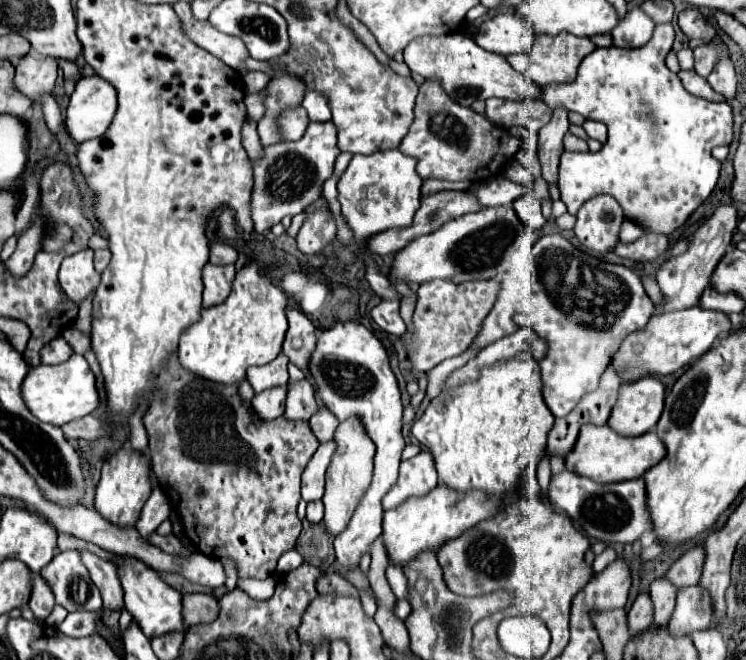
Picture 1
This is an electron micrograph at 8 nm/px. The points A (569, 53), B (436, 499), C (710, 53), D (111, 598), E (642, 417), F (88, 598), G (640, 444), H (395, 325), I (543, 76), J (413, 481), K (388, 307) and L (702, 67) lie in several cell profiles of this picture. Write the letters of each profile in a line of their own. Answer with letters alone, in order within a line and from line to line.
A I
B
C L
D
E
F
G
H K
J

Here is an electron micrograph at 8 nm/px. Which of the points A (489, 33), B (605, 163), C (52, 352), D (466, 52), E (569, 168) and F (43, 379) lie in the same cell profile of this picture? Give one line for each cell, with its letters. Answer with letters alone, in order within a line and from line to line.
A
B E
C
D
F

